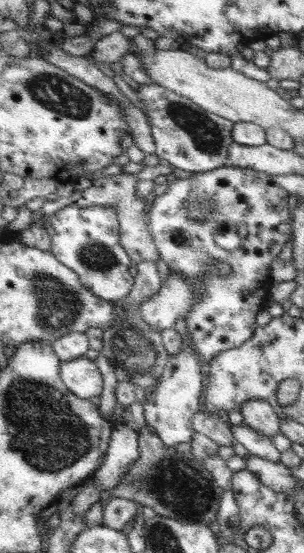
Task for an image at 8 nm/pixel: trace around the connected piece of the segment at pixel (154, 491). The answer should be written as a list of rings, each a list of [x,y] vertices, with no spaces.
[[[150,428],[138,432],[142,456],[131,466],[119,486],[110,491],[112,498],[126,497],[141,502],[154,509],[158,515],[174,518],[178,522],[206,524],[208,527],[212,522],[218,522],[224,490],[205,462],[197,459],[192,452],[182,454],[178,448],[168,448],[164,440]]]

